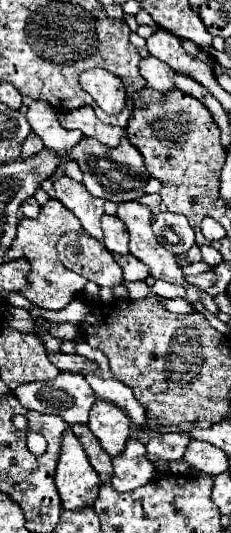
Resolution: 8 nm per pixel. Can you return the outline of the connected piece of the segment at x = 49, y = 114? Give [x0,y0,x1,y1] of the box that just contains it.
[27,101,81,151]

